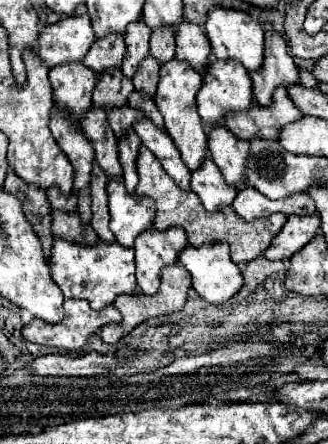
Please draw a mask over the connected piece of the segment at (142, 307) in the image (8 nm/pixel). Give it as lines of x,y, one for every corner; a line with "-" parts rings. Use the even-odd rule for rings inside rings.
175,264
175,266
169,266
161,272
161,288
155,296
145,296
145,294
137,294
137,296
121,296
117,298
115,302
115,308
123,314
123,322
121,324
105,324
103,330
101,330
101,338
103,342
107,344
115,344
119,342
131,328
135,328
137,324
149,320
149,318
155,318
155,316
165,316
165,314
173,314
173,312
179,312
183,310
185,302
187,302
187,296
189,296
189,290
191,290
191,274
181,266
181,264

